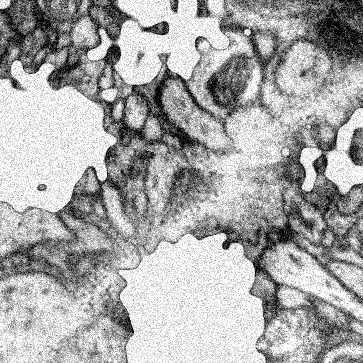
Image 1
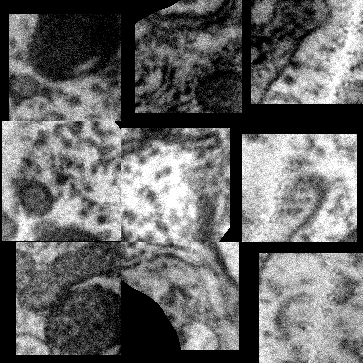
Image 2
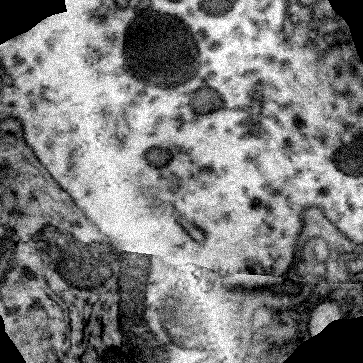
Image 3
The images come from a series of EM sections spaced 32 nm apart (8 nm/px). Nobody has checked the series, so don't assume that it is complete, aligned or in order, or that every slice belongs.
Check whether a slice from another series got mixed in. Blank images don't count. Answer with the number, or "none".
1

